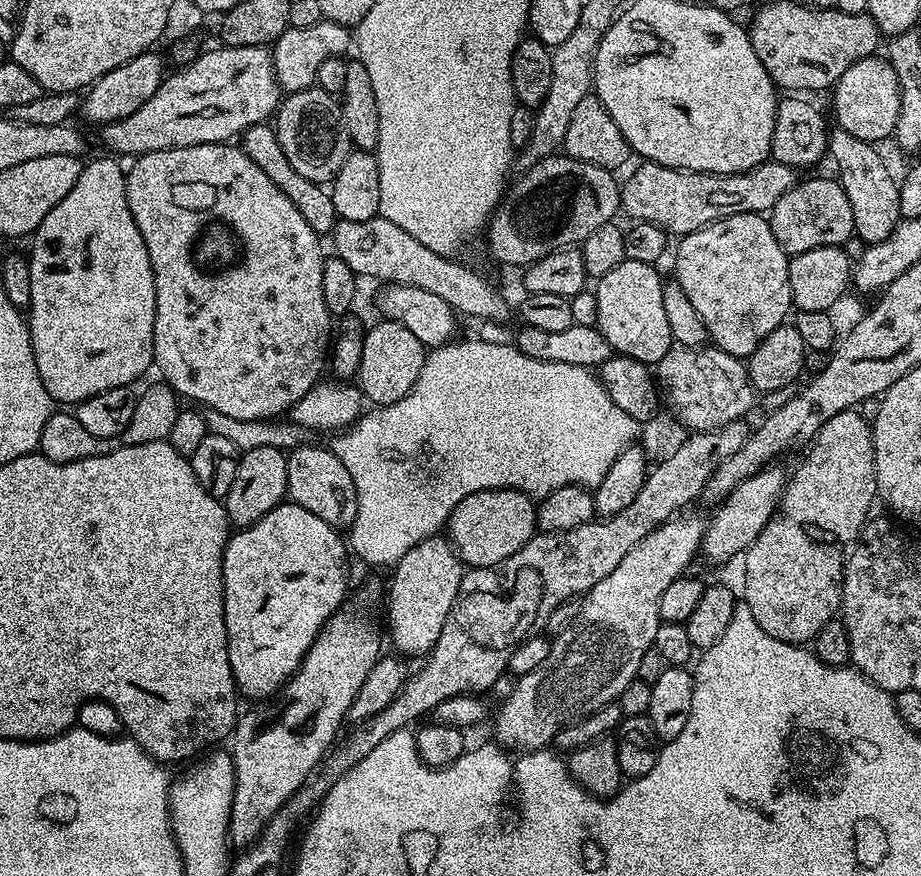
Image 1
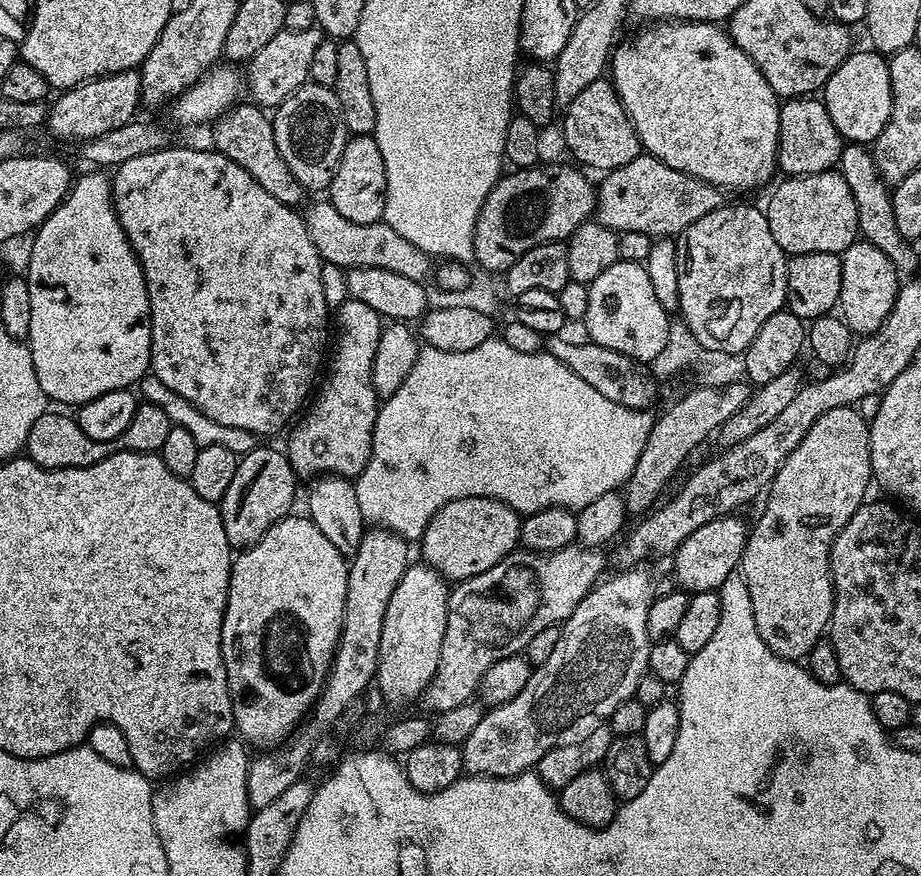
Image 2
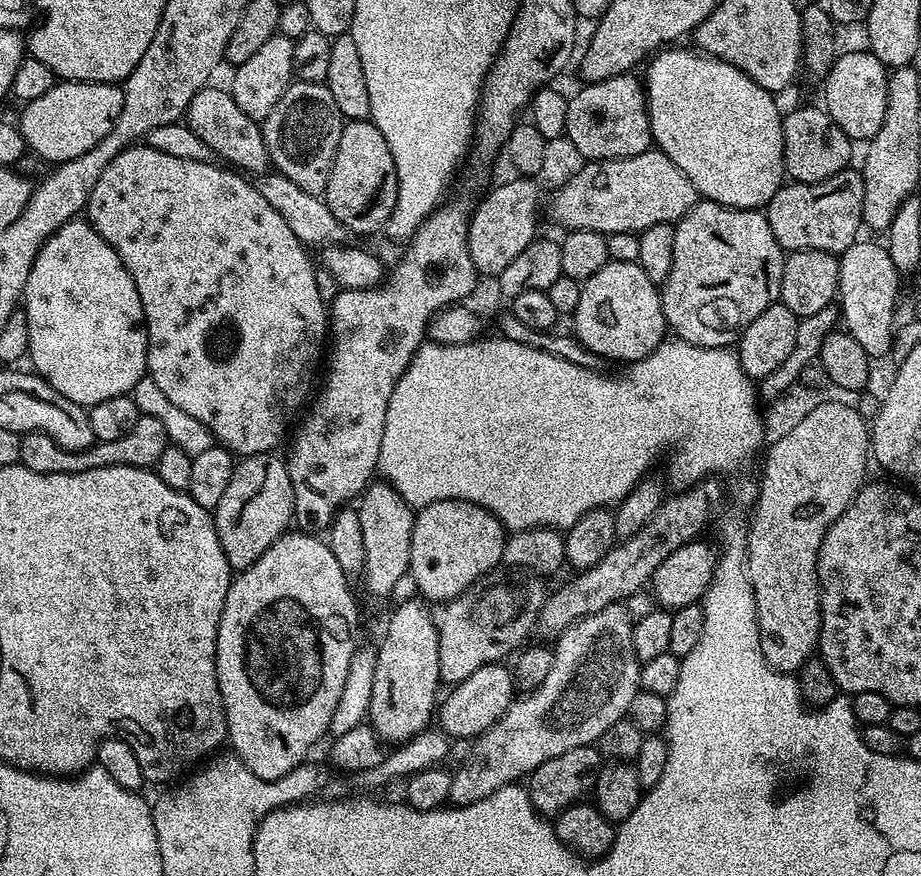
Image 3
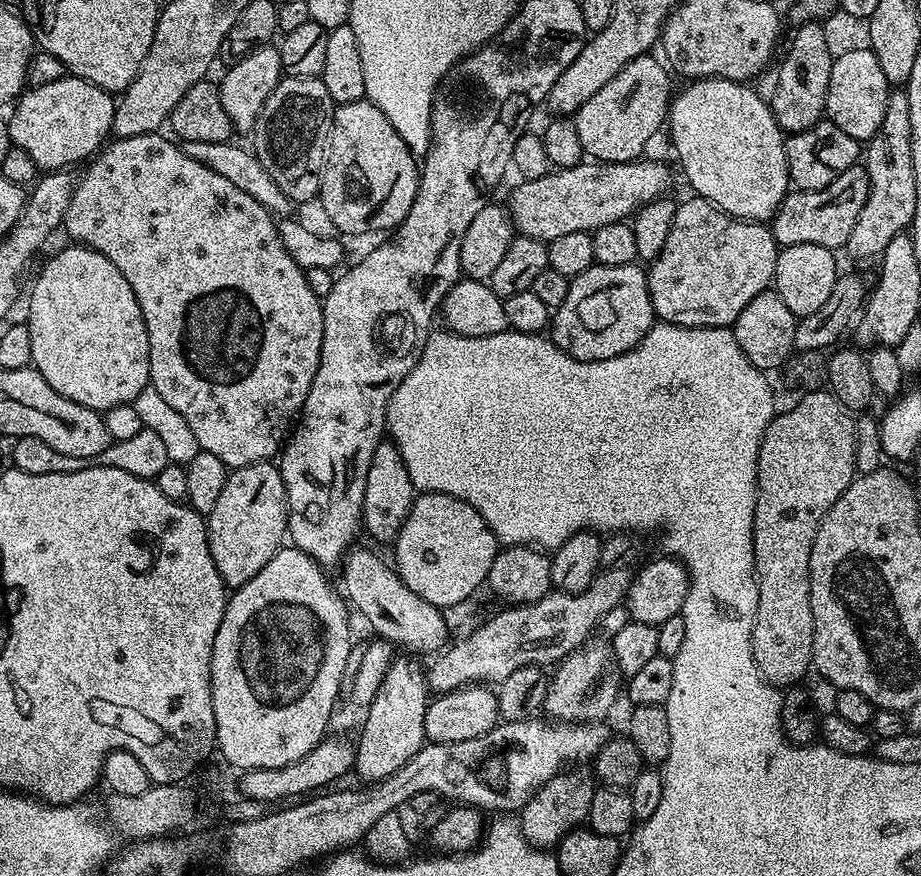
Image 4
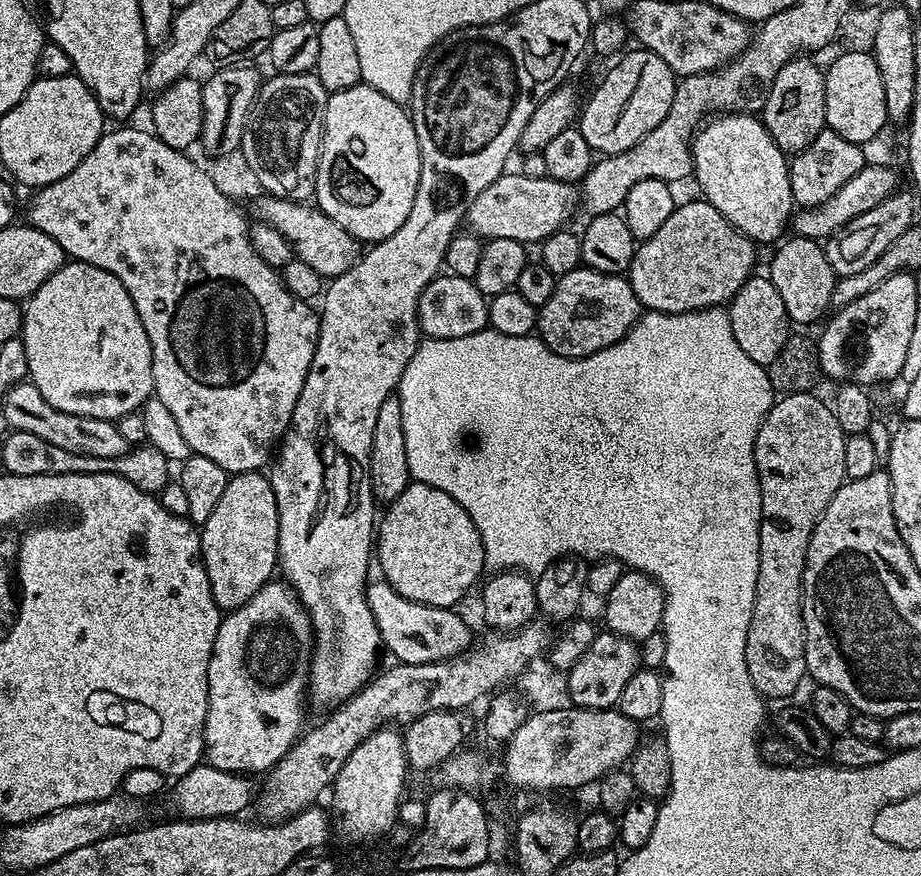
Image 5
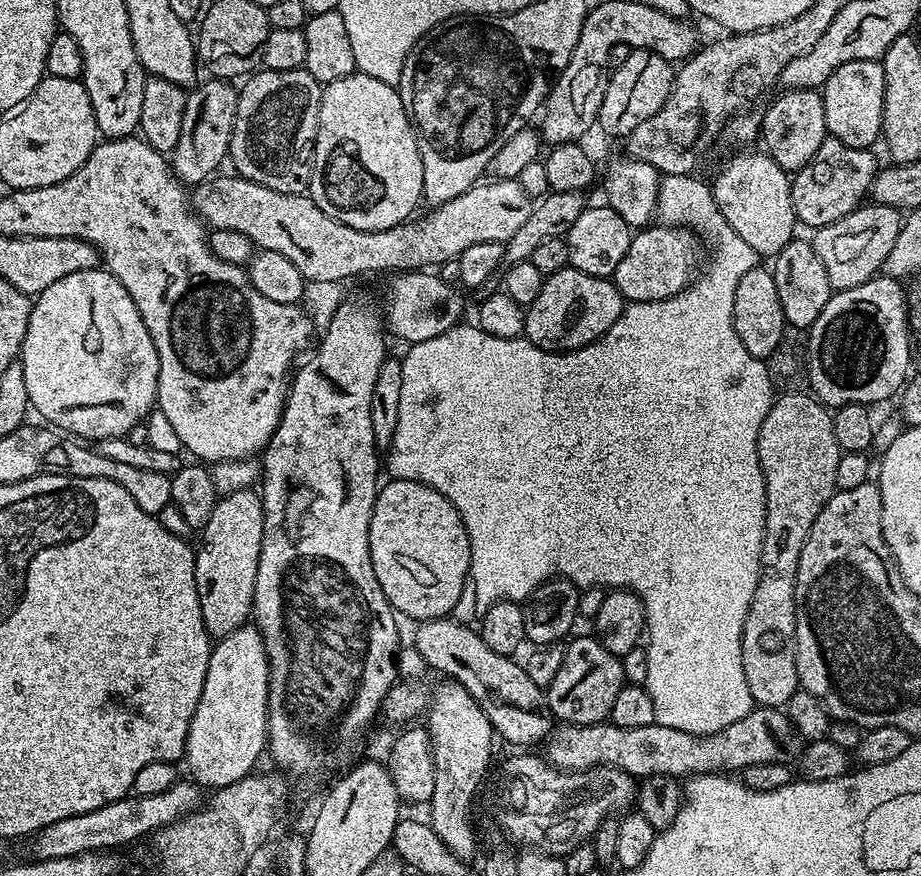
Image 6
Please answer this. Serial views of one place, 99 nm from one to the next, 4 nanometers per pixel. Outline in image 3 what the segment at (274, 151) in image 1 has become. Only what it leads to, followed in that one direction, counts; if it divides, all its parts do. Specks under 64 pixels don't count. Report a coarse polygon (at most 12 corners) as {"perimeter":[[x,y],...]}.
{"perimeter":[[205,86],[186,113],[213,157],[267,173],[263,127],[231,91]]}

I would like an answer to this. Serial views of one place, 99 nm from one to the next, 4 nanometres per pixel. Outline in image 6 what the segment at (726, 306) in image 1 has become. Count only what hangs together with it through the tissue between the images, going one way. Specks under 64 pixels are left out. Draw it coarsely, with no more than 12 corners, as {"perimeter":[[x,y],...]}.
{"perimeter":[[687,226],[641,228],[610,279],[633,304],[676,296],[701,267]]}

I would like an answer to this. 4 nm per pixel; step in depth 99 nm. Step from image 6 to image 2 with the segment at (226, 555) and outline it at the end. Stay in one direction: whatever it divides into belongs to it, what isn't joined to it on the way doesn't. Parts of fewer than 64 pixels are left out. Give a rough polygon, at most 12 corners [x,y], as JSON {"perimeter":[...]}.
{"perimeter":[[287,455],[239,457],[218,505],[233,549],[254,546],[293,511]]}

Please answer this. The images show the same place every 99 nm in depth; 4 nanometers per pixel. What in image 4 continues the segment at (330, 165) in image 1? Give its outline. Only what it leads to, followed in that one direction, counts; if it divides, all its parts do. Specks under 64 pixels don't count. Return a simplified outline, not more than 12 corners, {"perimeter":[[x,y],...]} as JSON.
{"perimeter":[[284,76],[256,120],[256,157],[309,202],[334,105],[315,76]]}

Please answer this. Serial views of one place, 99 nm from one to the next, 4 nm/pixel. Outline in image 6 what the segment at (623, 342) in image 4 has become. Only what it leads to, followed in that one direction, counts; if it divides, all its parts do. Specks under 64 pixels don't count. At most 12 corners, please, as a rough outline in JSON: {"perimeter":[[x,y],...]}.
{"perimeter":[[569,266],[526,305],[546,352],[593,344],[626,301],[611,279]]}

